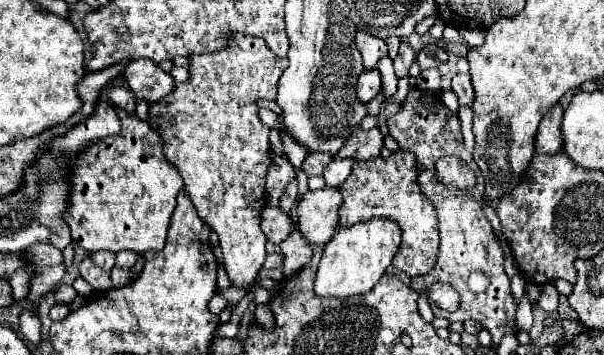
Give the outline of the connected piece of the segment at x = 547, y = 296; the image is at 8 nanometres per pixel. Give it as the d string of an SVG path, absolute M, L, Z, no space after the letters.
M550 282L550 284L546 284L544 286L544 290L542 290L542 296L540 296L540 300L538 300L538 306L542 308L542 310L546 310L546 312L554 312L556 308L558 308L558 290L556 290L556 286Z

